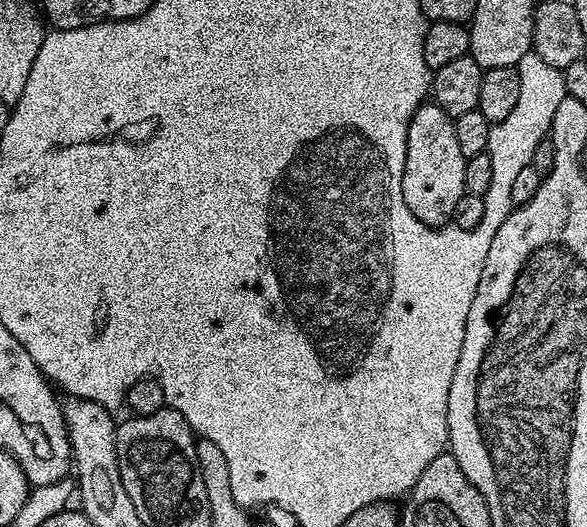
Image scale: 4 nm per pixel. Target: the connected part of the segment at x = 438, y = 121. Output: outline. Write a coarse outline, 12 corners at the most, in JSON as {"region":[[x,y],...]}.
{"region":[[423,102],[408,126],[402,189],[424,226],[467,193],[454,117]]}

